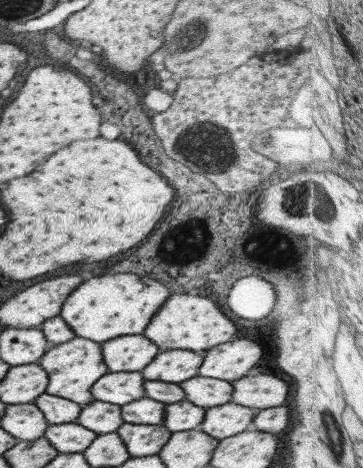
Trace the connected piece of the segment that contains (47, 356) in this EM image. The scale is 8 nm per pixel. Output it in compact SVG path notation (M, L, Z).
M73 338L65 344L57 344L51 350L47 350L41 356L39 366L47 372L49 376L49 384L47 384L47 394L53 394L59 398L67 398L73 400L75 404L89 404L93 398L89 394L91 384L101 378L105 374L105 364L101 360L101 352L99 352L99 344L91 342L91 340L83 340L83 338Z

